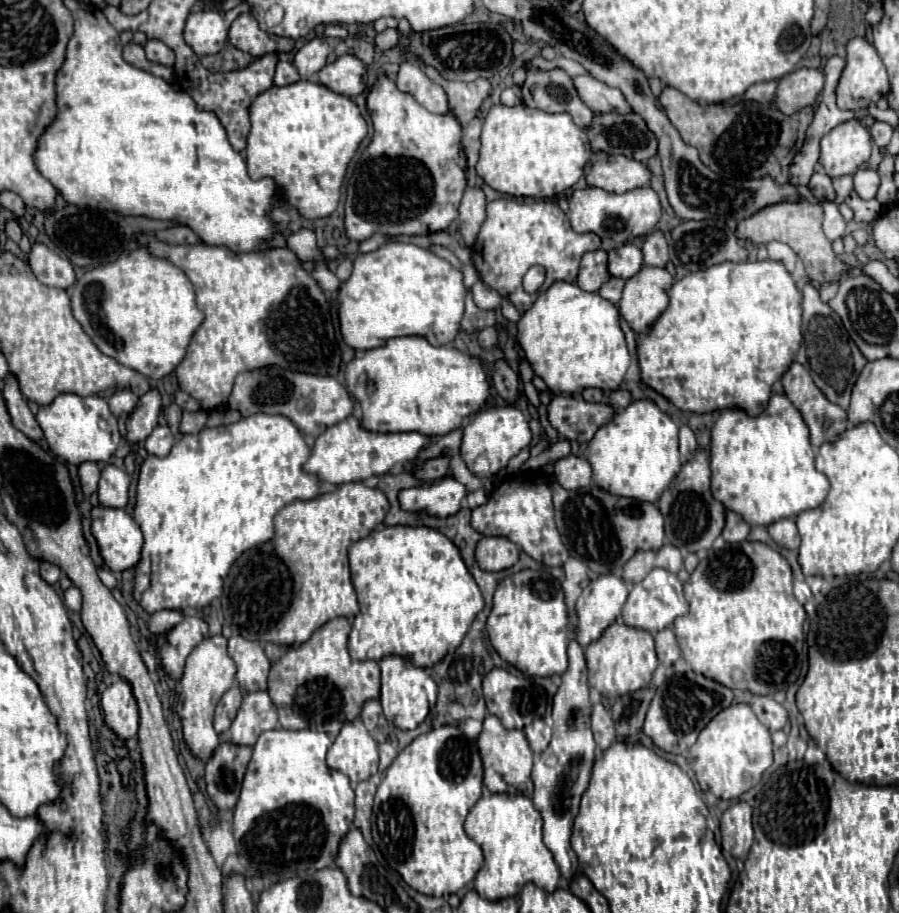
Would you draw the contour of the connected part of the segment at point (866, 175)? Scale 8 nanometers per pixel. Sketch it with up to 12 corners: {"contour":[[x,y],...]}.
{"contour":[[872,168],[854,174],[854,192],[864,200],[876,198],[880,176]]}

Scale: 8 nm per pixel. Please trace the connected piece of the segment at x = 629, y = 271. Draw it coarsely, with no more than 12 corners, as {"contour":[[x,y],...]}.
{"contour":[[634,244],[608,252],[608,272],[632,278],[642,266],[642,252]]}

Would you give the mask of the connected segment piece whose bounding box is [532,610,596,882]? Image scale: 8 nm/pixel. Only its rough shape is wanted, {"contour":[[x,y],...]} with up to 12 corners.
{"contour":[[570,610],[554,734],[538,756],[534,806],[560,874],[580,872],[572,822],[596,744],[584,648]]}

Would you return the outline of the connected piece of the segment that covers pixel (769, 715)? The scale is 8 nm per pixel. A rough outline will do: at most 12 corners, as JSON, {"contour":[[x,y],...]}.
{"contour":[[756,696],[752,710],[770,730],[782,730],[788,712],[772,696]]}

